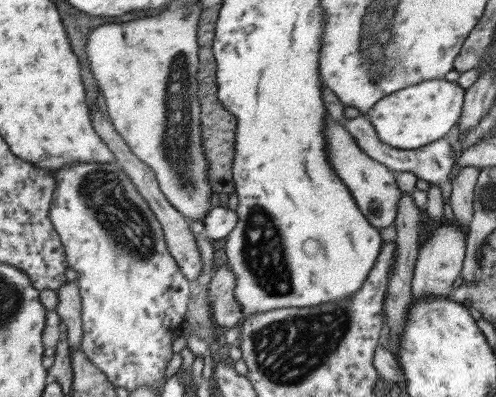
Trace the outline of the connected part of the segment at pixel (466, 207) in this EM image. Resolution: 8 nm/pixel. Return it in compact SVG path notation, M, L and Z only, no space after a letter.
M473 166L461 168L452 180L450 192L450 207L456 224L468 232L469 222L472 220L472 196L479 169Z

